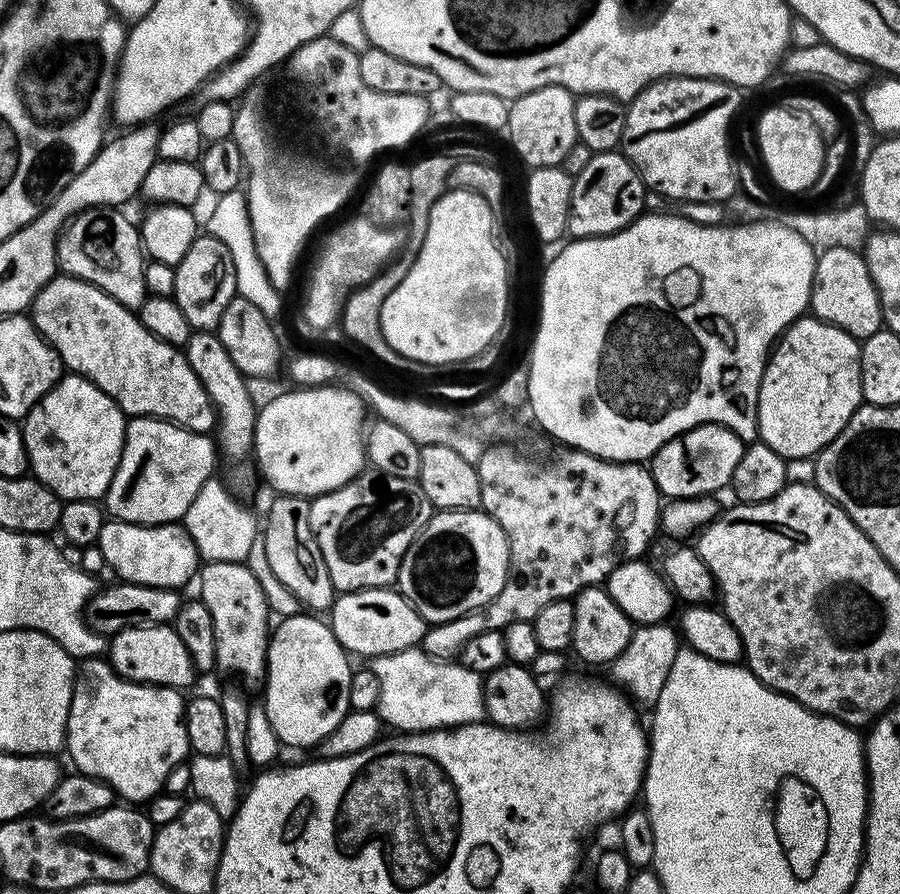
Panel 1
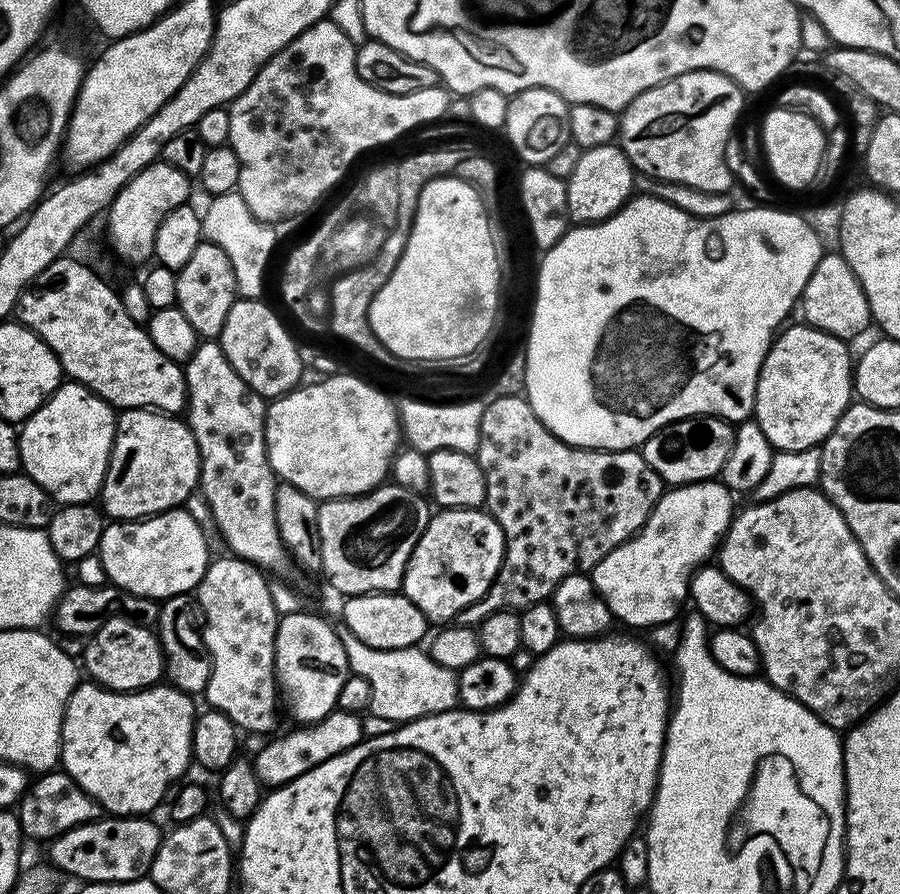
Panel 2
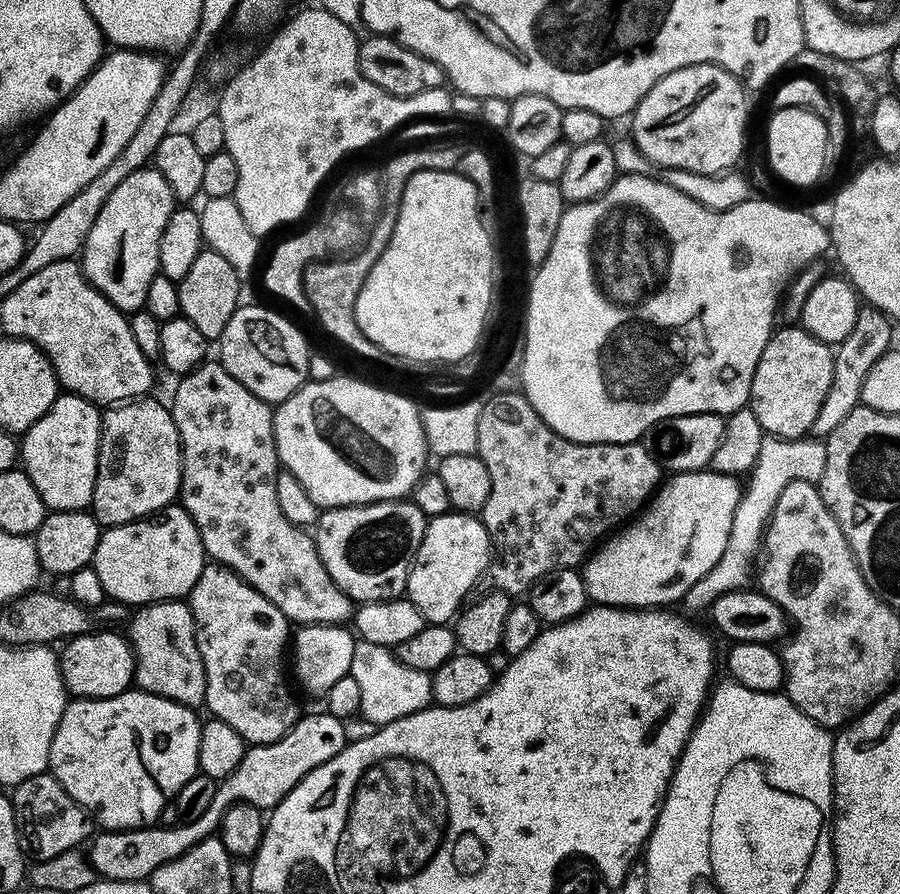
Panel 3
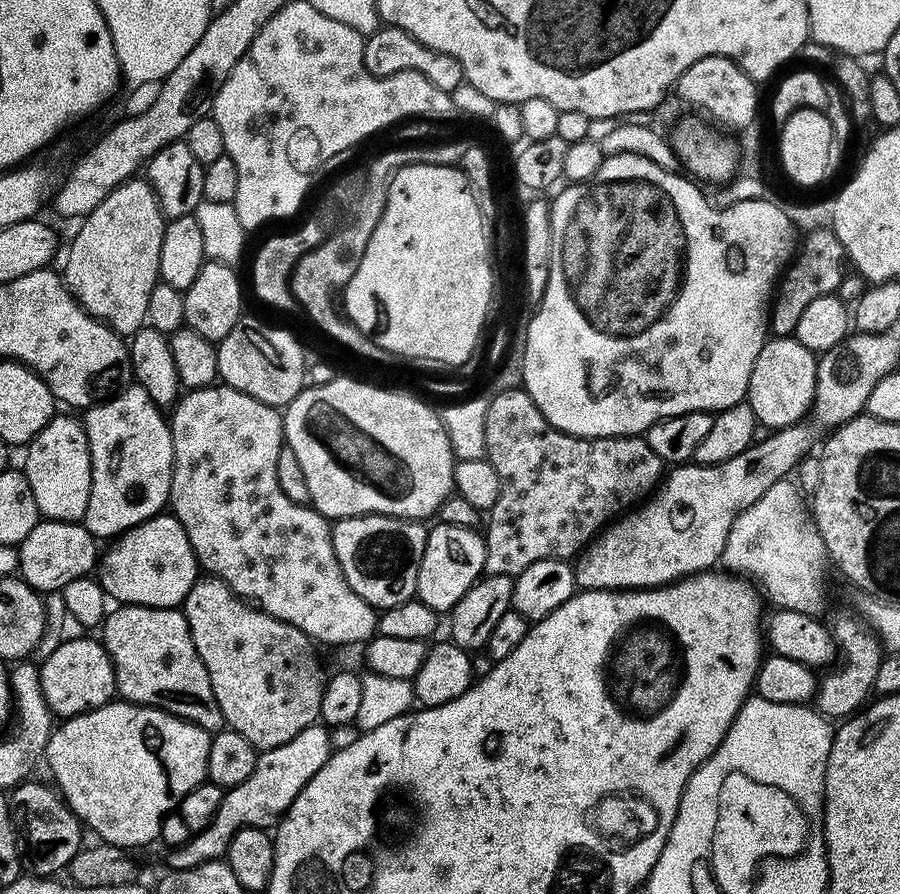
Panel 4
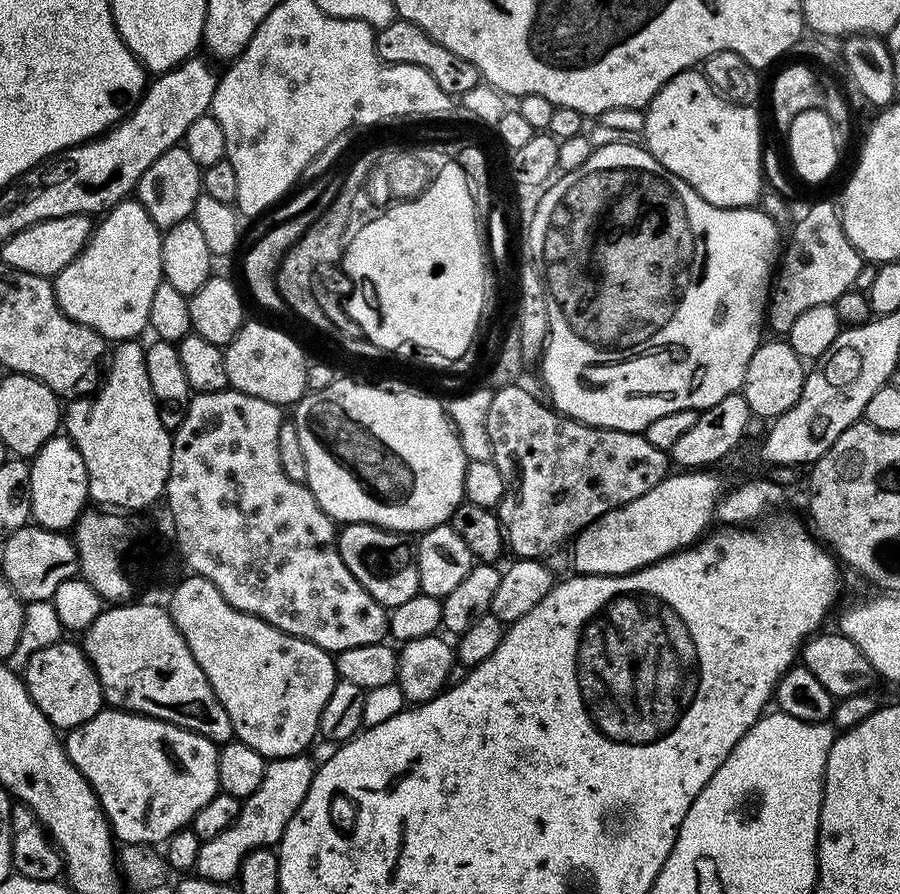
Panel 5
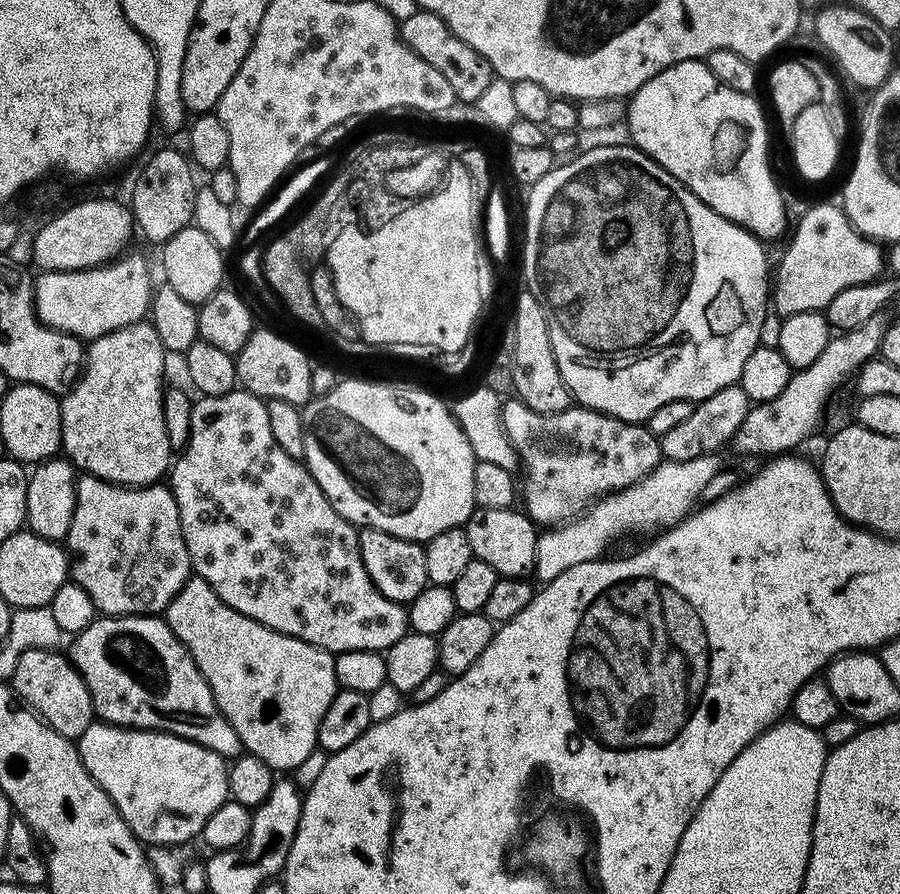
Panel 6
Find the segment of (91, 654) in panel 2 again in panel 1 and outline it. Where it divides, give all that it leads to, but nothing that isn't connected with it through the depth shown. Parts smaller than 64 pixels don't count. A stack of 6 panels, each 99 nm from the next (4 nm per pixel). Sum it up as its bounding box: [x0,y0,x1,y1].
[107,624,198,690]

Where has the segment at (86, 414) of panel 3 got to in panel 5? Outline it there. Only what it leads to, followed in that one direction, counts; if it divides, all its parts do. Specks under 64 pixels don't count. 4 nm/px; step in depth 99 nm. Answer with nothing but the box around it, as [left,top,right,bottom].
[28,435,90,533]

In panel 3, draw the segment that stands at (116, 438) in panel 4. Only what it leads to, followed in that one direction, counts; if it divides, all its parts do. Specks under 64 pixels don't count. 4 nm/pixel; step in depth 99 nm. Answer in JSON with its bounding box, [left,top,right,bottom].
[91,398,180,525]

